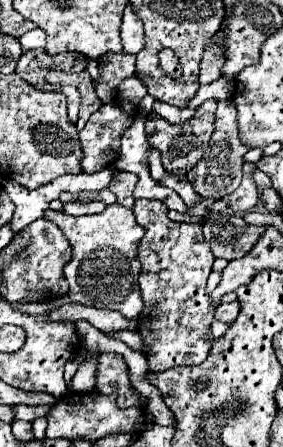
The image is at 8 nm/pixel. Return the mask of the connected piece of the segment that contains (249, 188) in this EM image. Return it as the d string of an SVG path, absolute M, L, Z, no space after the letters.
M251 162L243 164L243 182L237 188L237 192L233 192L227 198L227 202L231 204L231 208L237 210L237 212L249 212L257 204L259 192L257 192L257 184L255 184L255 180L251 176L253 170L255 170L255 164L251 164Z

